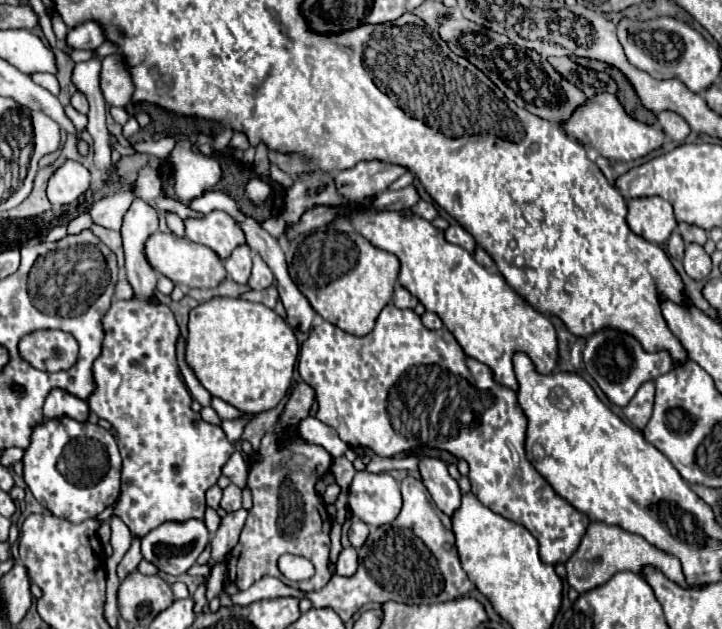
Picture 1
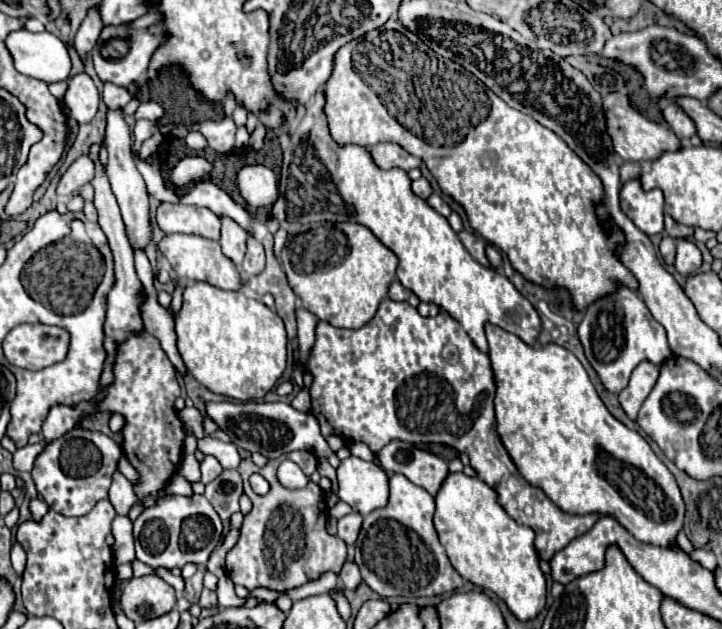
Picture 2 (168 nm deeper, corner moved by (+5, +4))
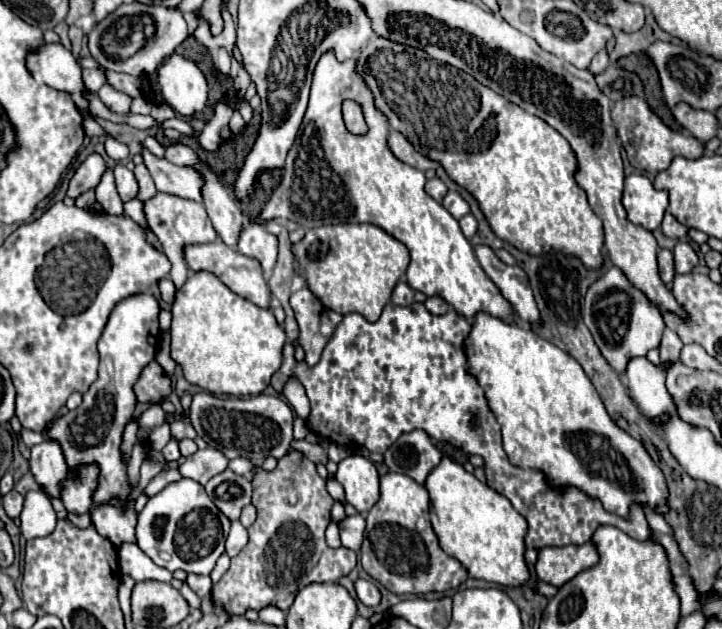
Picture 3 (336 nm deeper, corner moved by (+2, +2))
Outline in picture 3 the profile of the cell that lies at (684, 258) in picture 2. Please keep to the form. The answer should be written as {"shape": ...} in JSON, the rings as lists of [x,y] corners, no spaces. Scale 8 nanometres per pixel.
{"shape":[[[679,241],[673,249],[673,261],[675,261],[675,273],[689,273],[697,265],[697,253],[689,243]]]}

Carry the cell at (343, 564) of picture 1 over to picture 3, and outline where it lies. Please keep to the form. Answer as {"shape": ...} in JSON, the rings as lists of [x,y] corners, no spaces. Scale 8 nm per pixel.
{"shape":[[[363,579],[355,581],[355,591],[357,591],[361,603],[365,603],[369,607],[377,607],[381,603],[379,589],[373,583],[369,583],[369,581],[363,581]]]}

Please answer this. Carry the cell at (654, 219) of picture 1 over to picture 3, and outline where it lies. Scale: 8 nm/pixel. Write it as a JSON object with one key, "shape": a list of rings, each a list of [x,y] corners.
{"shape":[[[627,175],[623,191],[623,207],[627,219],[647,231],[659,229],[663,213],[667,209],[667,191],[657,191],[645,175]]]}

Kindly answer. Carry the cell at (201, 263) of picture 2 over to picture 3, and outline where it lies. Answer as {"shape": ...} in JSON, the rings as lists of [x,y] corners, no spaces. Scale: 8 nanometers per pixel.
{"shape":[[[217,239],[215,243],[205,243],[199,247],[187,247],[185,251],[185,261],[193,271],[209,271],[213,275],[217,275],[231,291],[235,291],[237,295],[249,299],[251,303],[255,303],[257,307],[269,309],[271,303],[271,291],[267,287],[267,281],[263,279],[263,271],[257,259],[247,257],[231,247],[227,247],[221,239]]]}

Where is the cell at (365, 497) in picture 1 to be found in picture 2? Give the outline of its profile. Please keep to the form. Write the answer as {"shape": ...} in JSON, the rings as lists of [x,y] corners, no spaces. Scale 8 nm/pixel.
{"shape":[[[350,457],[338,467],[338,497],[356,513],[368,515],[388,503],[388,477],[374,461]]]}

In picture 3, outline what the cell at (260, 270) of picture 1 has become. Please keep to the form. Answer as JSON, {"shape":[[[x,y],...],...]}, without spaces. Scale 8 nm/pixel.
{"shape":[[[251,223],[241,233],[237,249],[247,257],[257,259],[263,271],[271,271],[277,261],[277,245],[279,243],[273,233],[269,233],[261,223]]]}

